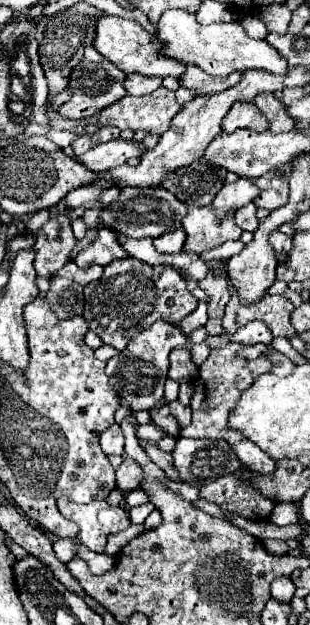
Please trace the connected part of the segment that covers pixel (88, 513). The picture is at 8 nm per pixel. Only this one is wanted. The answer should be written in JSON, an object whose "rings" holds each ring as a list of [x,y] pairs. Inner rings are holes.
{"rings":[[[68,498],[58,500],[58,508],[64,518],[74,520],[80,526],[80,540],[94,552],[104,552],[106,540],[130,526],[128,514],[120,506],[110,506],[104,500],[90,504],[74,504]]]}

